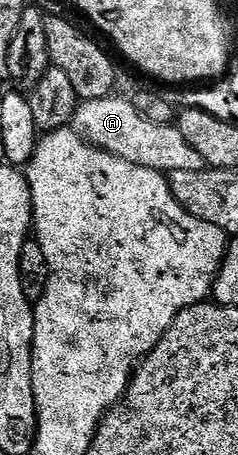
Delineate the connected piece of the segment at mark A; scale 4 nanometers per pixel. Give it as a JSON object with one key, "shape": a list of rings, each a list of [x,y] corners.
{"shape":[[[117,97],[81,102],[73,114],[72,129],[100,150],[111,152],[123,160],[131,160],[131,164],[139,164],[143,168],[162,172],[206,169],[199,152],[195,152],[195,148],[191,148],[187,140],[183,140],[183,132],[176,125],[151,124],[151,120],[143,120],[143,116],[139,116],[128,97]]]}

